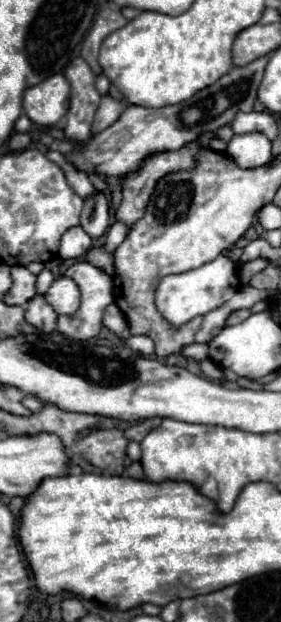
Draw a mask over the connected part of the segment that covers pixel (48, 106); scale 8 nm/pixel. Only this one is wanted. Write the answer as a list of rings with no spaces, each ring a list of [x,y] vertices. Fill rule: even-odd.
[[[56,73],[24,91],[24,113],[36,125],[54,125],[66,115],[68,97],[70,85],[62,73]]]

